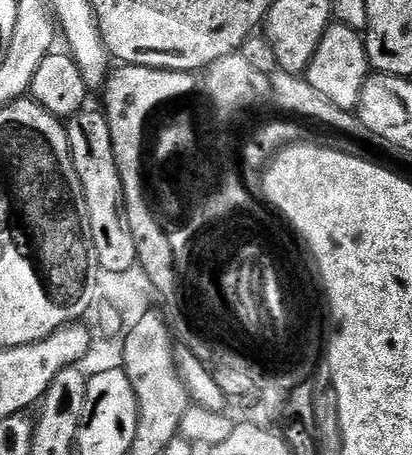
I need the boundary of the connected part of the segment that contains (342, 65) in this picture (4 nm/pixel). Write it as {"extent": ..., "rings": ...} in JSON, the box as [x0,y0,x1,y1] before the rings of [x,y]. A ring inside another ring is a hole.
{"extent":[306,20,370,111],"rings":[[[341,20],[333,21],[316,50],[311,51],[306,79],[309,85],[331,98],[333,104],[344,110],[355,111],[364,92],[364,82],[370,73],[366,38],[357,27]]]}

